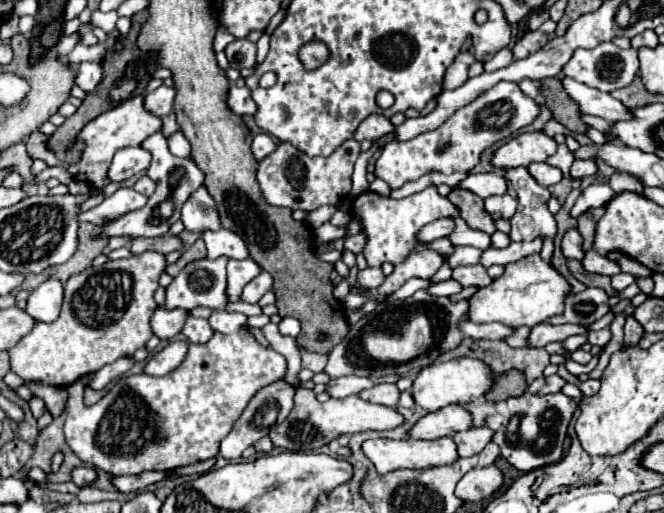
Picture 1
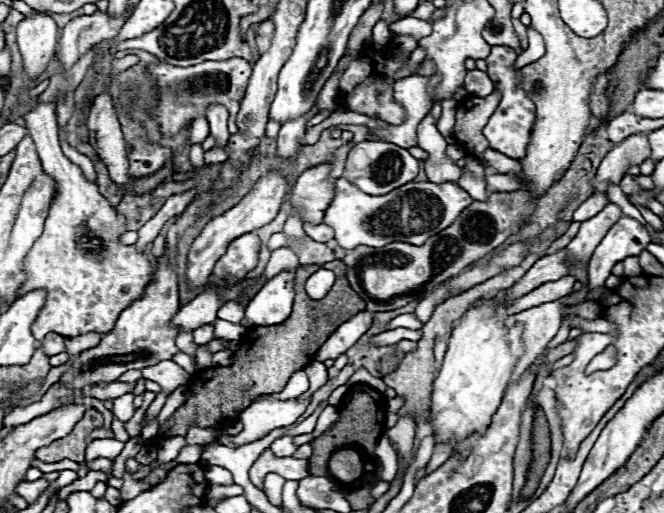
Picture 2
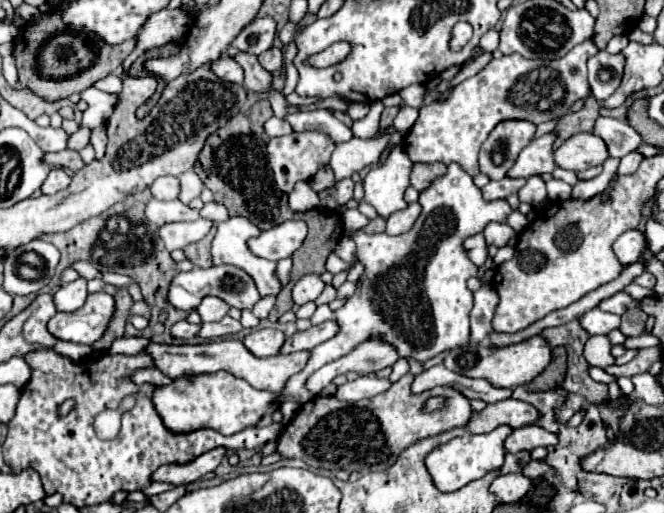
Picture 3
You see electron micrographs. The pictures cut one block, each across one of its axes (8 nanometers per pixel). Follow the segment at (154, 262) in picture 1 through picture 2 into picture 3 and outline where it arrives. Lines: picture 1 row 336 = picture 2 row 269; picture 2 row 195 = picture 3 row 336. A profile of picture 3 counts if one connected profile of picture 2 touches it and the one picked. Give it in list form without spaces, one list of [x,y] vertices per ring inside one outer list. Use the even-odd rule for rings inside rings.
[[[96,292],[96,294],[90,294],[86,304],[76,310],[76,312],[58,312],[50,318],[48,322],[48,332],[60,340],[68,340],[68,342],[80,342],[80,344],[94,344],[106,330],[110,318],[114,314],[114,298],[108,296],[106,292]]]

